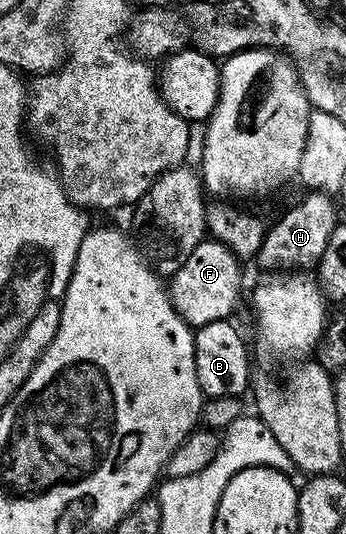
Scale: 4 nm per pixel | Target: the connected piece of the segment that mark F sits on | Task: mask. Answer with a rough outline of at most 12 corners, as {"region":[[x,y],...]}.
{"region":[[205,238],[169,277],[171,305],[192,329],[231,320],[239,257]]}

